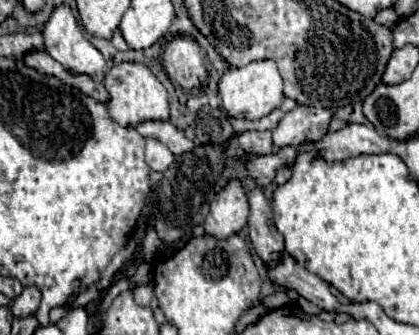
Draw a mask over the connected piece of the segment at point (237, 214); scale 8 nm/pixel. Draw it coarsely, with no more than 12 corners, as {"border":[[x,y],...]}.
{"border":[[241,180],[217,192],[205,232],[229,238],[247,224]]}

